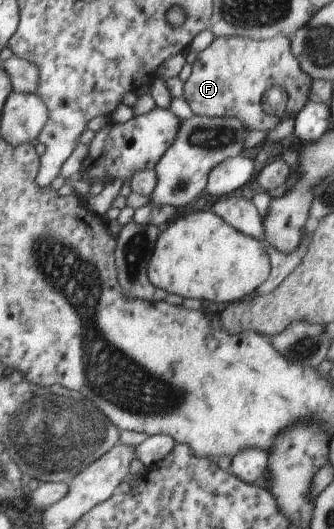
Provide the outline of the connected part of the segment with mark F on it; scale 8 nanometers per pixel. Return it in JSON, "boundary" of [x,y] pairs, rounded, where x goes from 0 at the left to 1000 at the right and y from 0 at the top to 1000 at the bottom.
{"boundary":[[[725,68],[644,72],[614,95],[605,95],[575,134],[551,157],[545,183],[578,216],[629,221],[701,219],[731,231],[743,246],[805,250],[838,234],[841,223],[796,217],[784,206],[784,181],[817,163],[850,166],[862,180],[856,216],[886,219],[922,193],[928,159],[937,151],[898,132],[895,113],[868,95],[871,70],[820,68],[802,76],[760,76]]]}

